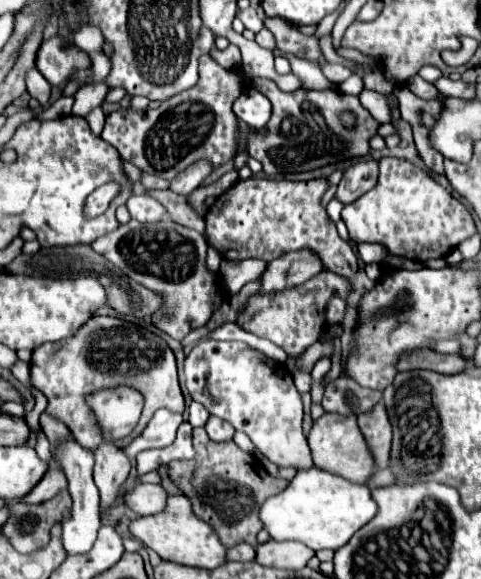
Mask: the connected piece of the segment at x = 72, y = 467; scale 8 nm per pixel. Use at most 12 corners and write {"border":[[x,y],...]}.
{"border":[[71,437],[51,447],[73,497],[63,521],[69,555],[97,539],[99,491],[93,453]]}

